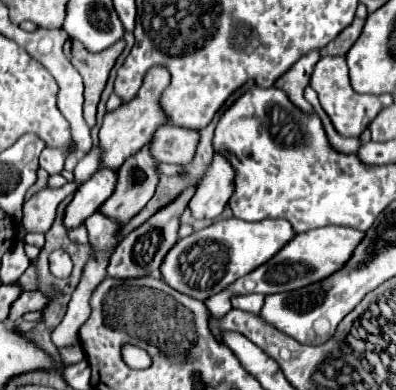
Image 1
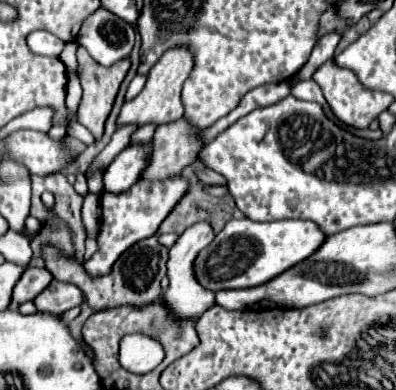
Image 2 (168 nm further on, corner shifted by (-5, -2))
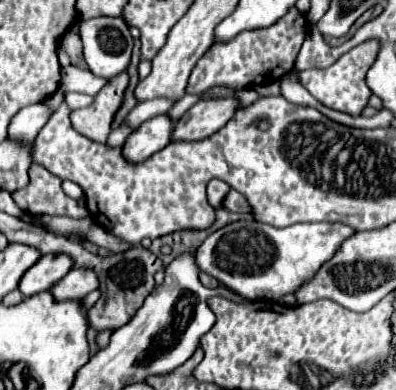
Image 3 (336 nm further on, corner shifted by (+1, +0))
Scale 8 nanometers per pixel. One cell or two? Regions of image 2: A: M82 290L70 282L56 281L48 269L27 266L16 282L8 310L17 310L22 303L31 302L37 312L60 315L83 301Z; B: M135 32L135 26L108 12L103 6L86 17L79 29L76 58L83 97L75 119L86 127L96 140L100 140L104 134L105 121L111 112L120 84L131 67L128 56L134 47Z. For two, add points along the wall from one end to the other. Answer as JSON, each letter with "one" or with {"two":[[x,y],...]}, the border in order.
{"A":{"two":[[53,279],[41,291],[30,301]]},"B":{"two":[[79,45],[94,60],[105,67],[127,57]]}}

